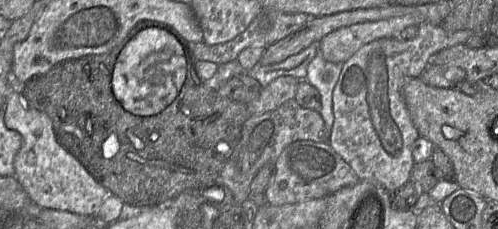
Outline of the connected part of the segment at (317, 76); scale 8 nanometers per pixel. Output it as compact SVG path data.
M318 53L309 62L307 66L306 80L311 83L321 95L321 110L322 116L327 131L330 131L334 122L333 113L333 90L338 81L342 70L340 63L326 61L323 56Z

